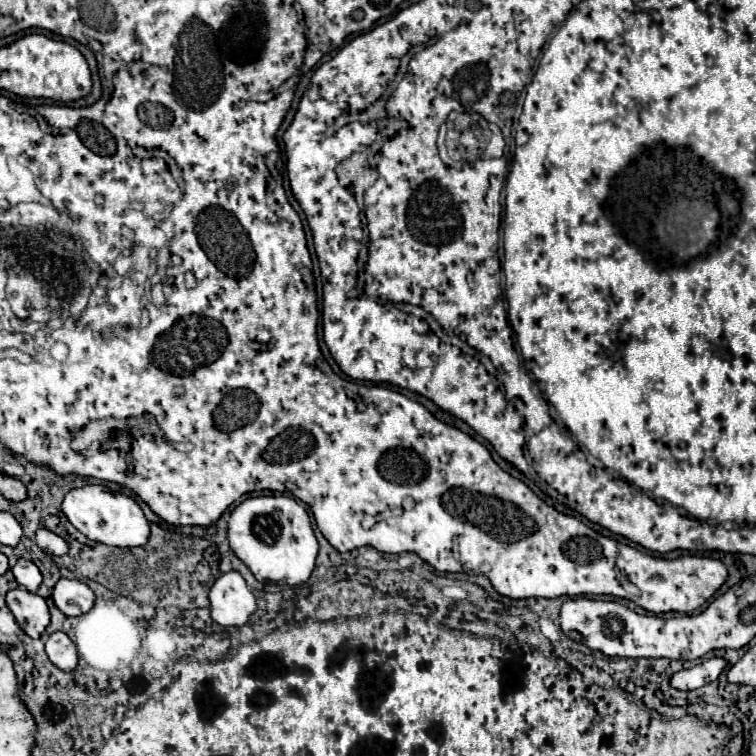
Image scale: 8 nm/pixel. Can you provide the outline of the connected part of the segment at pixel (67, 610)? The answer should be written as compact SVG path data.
M59 579L53 593L55 605L69 617L87 613L95 603L95 593L79 579Z

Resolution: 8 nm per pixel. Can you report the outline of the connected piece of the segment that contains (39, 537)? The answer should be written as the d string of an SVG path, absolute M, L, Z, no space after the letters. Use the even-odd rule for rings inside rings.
M39 527L39 529L37 529L35 541L37 541L39 549L41 549L43 553L47 553L47 555L57 555L57 557L61 557L61 555L67 555L67 551L69 551L67 543L65 543L59 535L55 535L53 531L49 531L49 529L45 529L45 527Z

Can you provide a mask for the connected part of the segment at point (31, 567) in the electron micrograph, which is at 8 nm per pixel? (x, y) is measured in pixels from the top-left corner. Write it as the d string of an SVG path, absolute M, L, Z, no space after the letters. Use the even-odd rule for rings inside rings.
M19 559L15 565L13 565L13 575L17 579L17 583L21 583L27 591L35 593L37 587L41 585L43 577L41 577L41 571L37 569L37 565L33 561L27 561L27 559Z

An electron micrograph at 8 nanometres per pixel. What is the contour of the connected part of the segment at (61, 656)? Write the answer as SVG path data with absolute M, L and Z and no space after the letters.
M57 631L53 635L49 635L47 643L45 643L45 651L51 659L51 663L61 669L61 671L73 671L77 667L77 651L75 651L75 645L73 641Z

